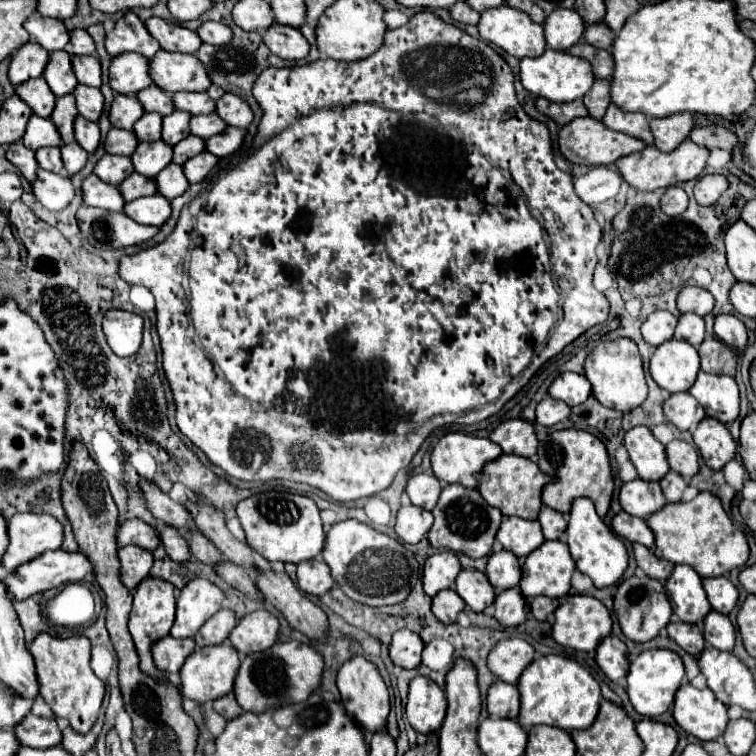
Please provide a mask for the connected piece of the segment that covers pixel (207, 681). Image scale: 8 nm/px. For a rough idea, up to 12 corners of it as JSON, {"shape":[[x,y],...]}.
{"shape":[[228,641],[198,647],[180,669],[198,703],[232,691],[240,667]]}

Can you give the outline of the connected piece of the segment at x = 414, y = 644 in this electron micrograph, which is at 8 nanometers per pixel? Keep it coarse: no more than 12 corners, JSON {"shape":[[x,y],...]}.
{"shape":[[410,629],[392,635],[390,659],[416,669],[424,641]]}

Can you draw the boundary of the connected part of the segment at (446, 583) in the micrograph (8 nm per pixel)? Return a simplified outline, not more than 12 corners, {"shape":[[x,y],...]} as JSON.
{"shape":[[452,551],[428,557],[424,591],[434,597],[450,589],[460,571]]}

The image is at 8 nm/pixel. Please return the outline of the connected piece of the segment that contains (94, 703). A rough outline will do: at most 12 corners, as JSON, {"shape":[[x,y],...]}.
{"shape":[[40,633],[40,695],[88,733],[106,693],[84,635]]}

